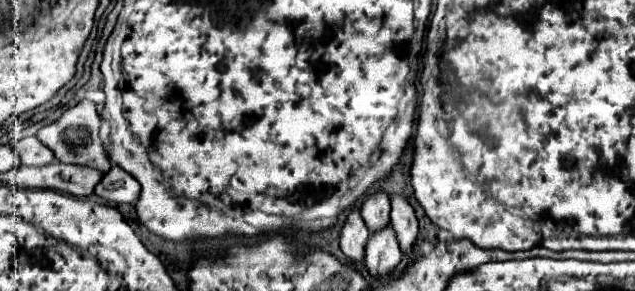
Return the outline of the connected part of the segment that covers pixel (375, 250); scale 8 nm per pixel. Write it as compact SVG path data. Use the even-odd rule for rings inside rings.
M391 225L375 231L367 239L365 265L371 275L389 275L401 261L401 247Z

